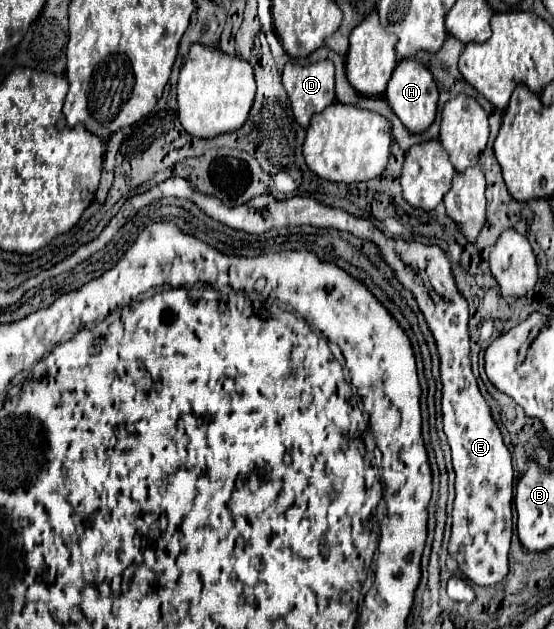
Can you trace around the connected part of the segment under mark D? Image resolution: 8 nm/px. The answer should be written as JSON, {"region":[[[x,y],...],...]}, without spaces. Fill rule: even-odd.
{"region":[[[329,59],[311,65],[287,63],[281,79],[291,99],[293,115],[303,127],[309,125],[311,115],[321,113],[325,107],[335,103],[335,77]]]}

